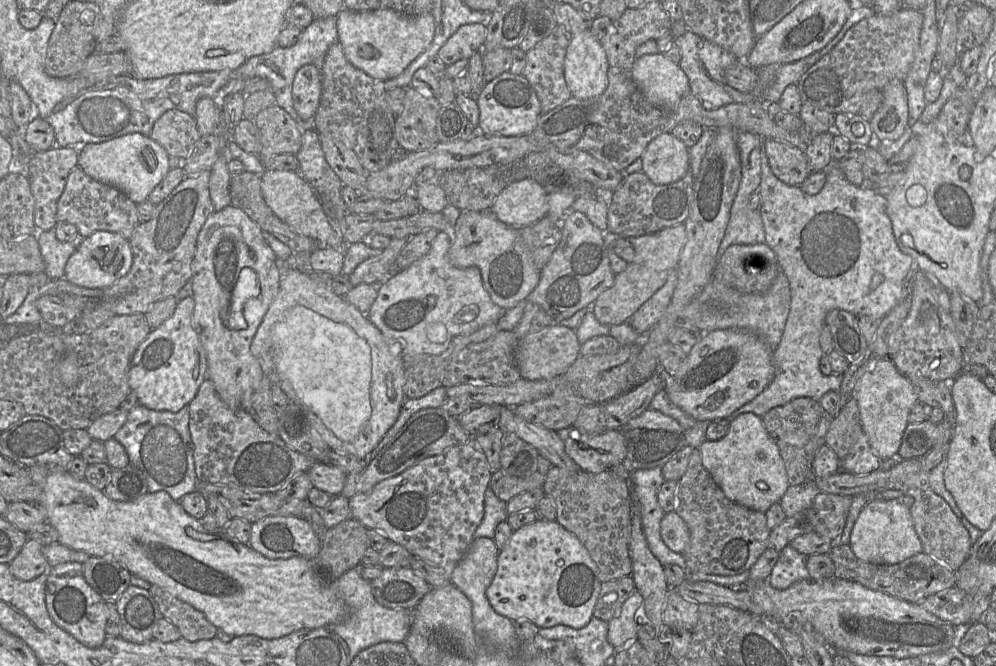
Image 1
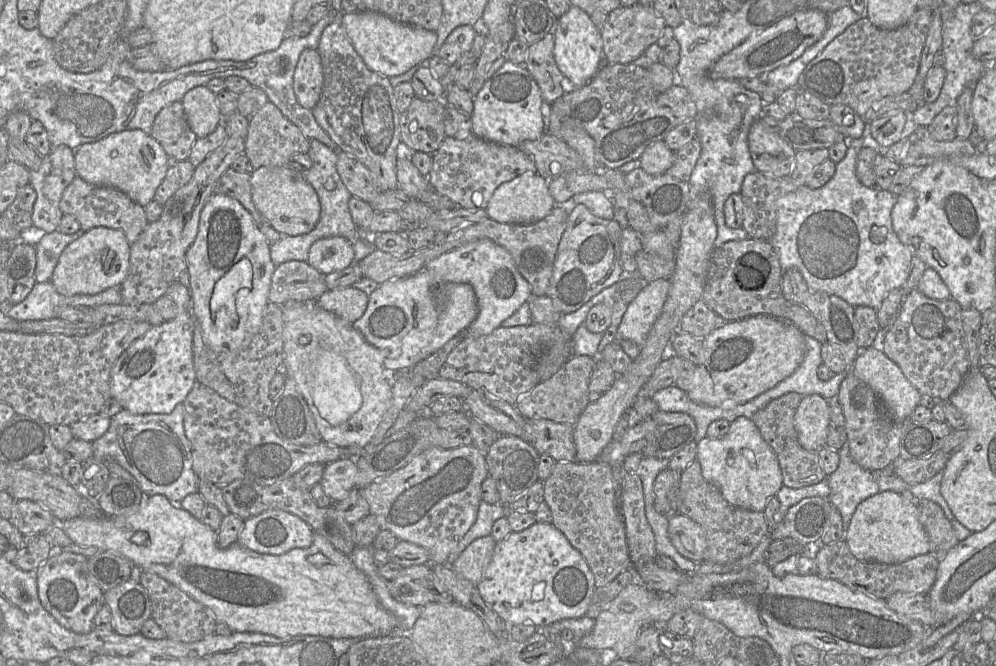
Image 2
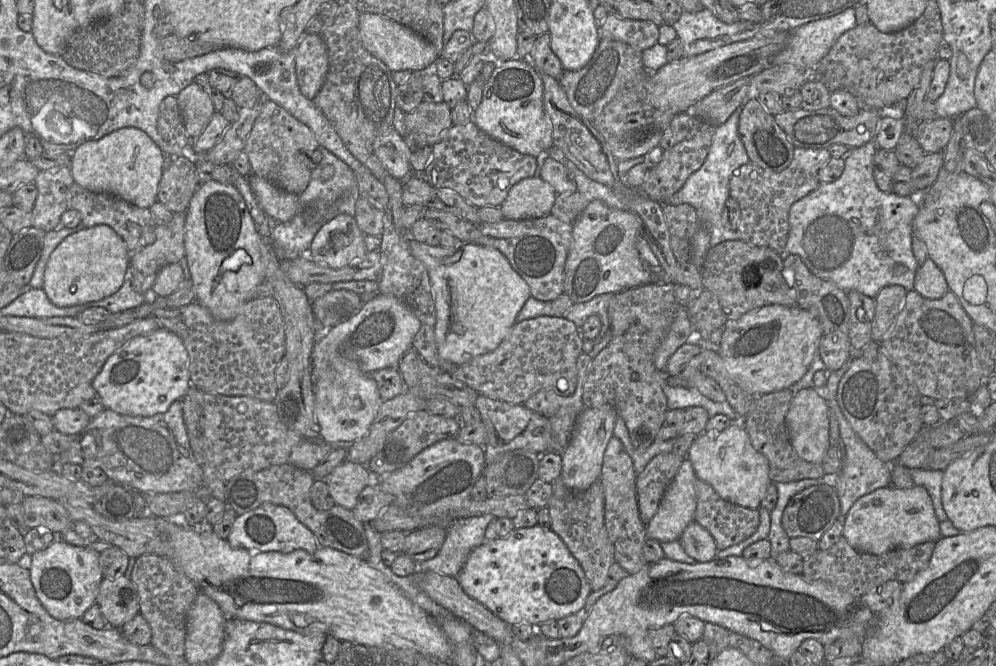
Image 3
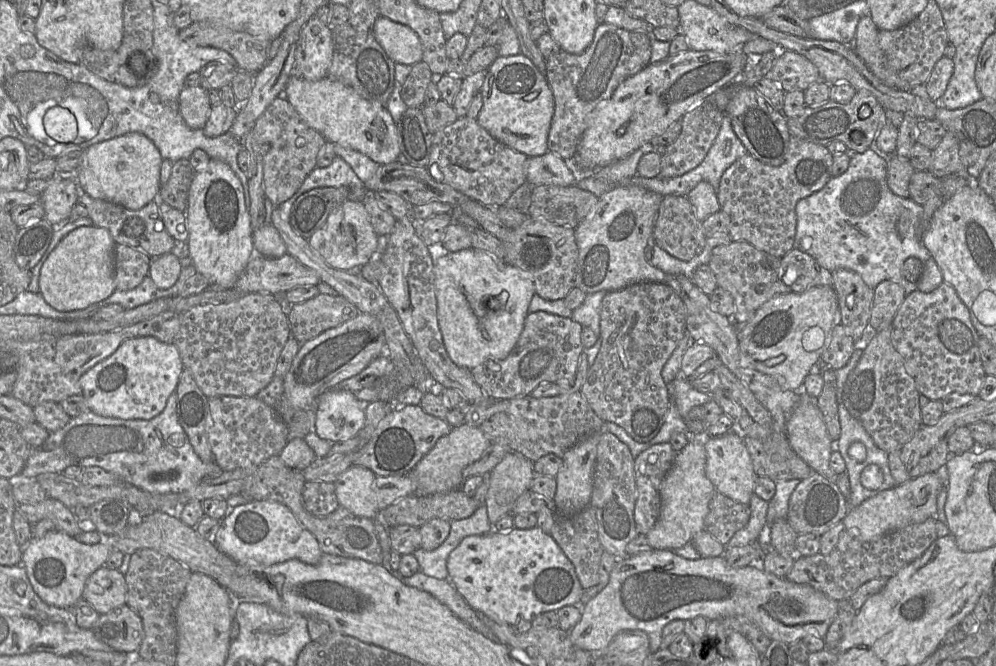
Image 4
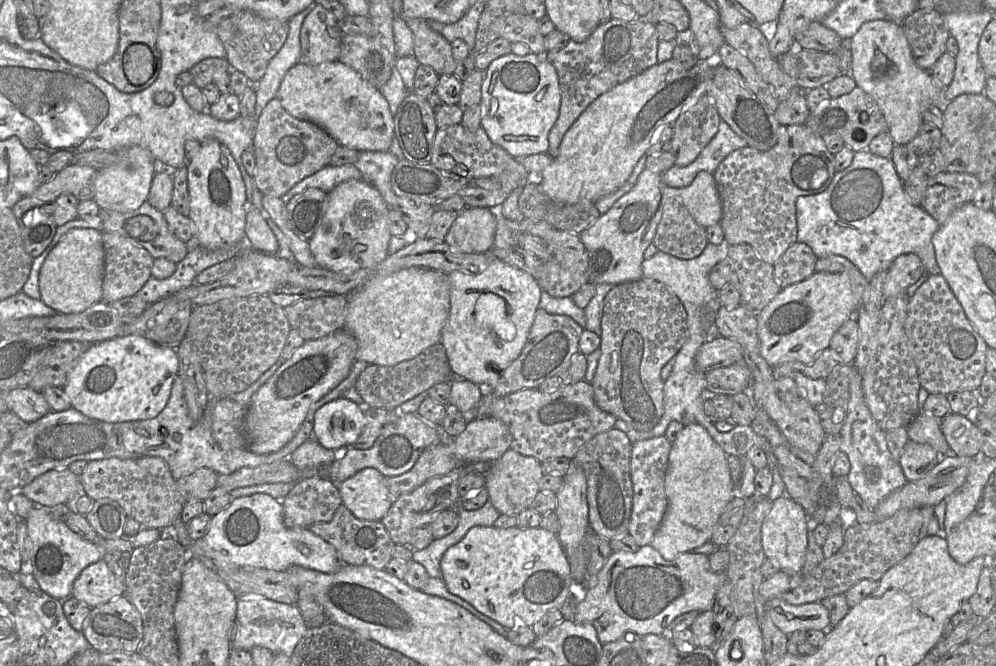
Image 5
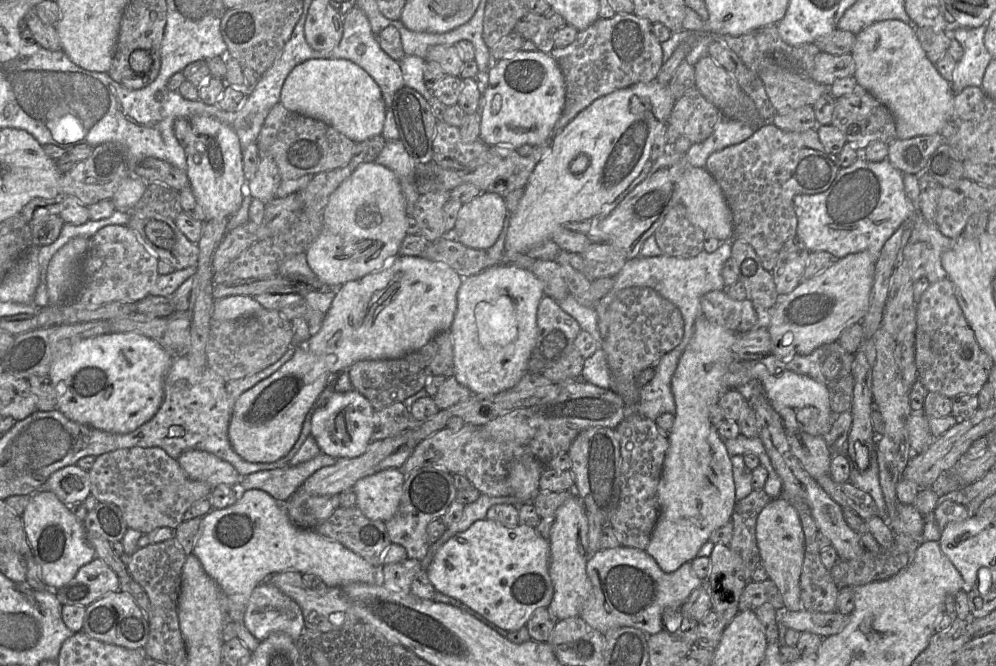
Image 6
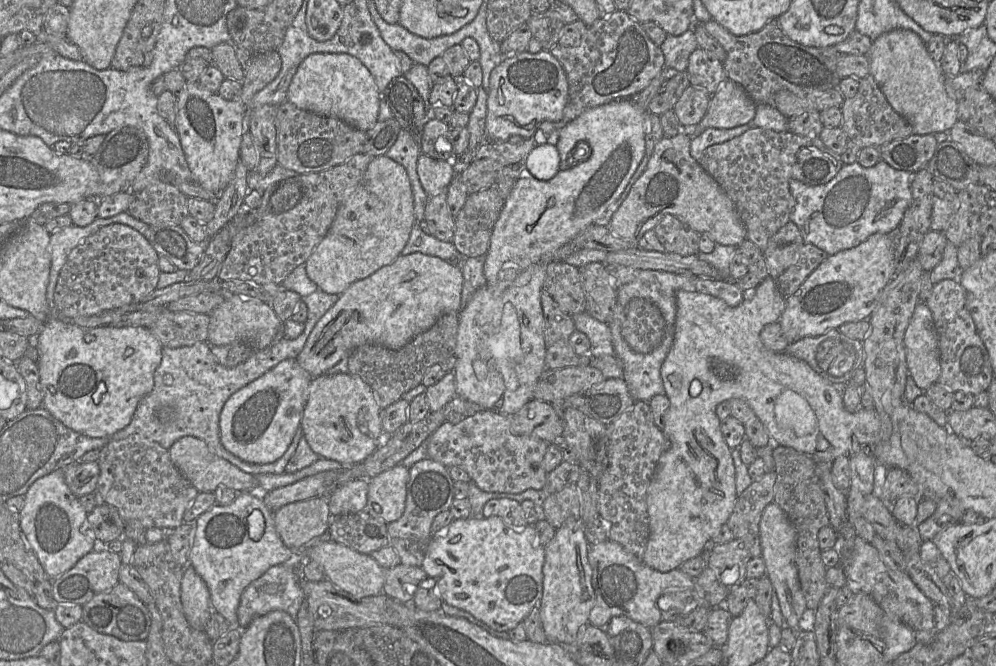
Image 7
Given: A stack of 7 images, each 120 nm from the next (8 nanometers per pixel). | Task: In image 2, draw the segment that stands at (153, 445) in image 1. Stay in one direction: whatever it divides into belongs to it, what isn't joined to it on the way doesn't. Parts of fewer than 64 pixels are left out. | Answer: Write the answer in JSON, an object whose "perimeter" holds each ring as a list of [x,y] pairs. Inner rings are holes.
{"perimeter":[[[179,403],[170,414],[133,414],[123,409],[111,417],[108,431],[92,442],[93,457],[102,461],[114,460],[137,481],[141,491],[148,496],[161,494],[172,503],[180,502],[189,494],[198,492],[199,478],[193,470],[191,444],[184,428],[184,404]]]}

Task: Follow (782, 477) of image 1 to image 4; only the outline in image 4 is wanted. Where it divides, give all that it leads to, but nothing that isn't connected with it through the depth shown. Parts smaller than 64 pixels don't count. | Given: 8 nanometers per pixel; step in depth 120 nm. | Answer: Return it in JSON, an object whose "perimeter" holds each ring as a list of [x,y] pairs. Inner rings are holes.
{"perimeter":[[[729,432],[719,437],[710,437],[705,440],[704,447],[706,451],[706,476],[716,491],[736,502],[749,505],[754,494],[756,479],[759,476],[754,472],[744,438],[739,437],[734,432]]]}

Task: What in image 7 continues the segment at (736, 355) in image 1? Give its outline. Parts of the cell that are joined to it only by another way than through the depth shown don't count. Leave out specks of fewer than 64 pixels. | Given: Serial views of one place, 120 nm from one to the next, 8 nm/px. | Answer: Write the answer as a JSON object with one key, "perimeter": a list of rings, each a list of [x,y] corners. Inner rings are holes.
{"perimeter":[[[897,227],[888,234],[874,233],[856,247],[828,256],[794,294],[785,298],[786,307],[778,322],[787,340],[794,343],[804,337],[821,336],[828,330],[838,329],[847,322],[869,320],[883,289],[895,275],[895,250],[898,242]]]}

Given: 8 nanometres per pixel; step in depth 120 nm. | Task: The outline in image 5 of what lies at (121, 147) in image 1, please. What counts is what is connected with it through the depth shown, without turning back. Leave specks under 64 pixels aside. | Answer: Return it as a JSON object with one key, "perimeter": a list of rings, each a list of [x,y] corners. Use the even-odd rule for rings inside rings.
{"perimeter":[[[138,145],[117,150],[116,153],[118,154],[116,164],[98,170],[93,200],[104,210],[121,213],[135,211],[148,200],[155,173],[166,170],[166,166],[158,163],[148,149]]]}

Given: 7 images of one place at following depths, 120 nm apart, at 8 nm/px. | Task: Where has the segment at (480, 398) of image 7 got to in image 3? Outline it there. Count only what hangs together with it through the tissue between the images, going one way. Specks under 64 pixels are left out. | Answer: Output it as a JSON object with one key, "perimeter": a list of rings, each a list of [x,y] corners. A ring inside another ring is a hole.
{"perimeter":[[[414,238],[409,241],[409,247],[412,255],[420,260],[428,271],[432,289],[434,292],[434,302],[436,309],[436,324],[435,324],[435,342],[439,356],[450,363],[456,365],[464,364],[476,356],[483,355],[495,350],[504,338],[508,335],[512,327],[516,324],[516,316],[522,309],[527,299],[531,296],[530,289],[525,280],[511,267],[508,259],[497,249],[482,246],[476,243],[463,243],[460,247],[444,248],[440,245],[430,246],[420,243]]]}

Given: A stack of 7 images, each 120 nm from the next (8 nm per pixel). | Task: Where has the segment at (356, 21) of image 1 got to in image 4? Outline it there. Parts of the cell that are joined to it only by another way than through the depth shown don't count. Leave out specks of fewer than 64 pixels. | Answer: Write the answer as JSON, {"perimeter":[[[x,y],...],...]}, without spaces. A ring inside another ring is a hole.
{"perimeter":[[[379,16],[373,26],[375,39],[395,62],[414,65],[422,61],[419,36],[407,25]]]}

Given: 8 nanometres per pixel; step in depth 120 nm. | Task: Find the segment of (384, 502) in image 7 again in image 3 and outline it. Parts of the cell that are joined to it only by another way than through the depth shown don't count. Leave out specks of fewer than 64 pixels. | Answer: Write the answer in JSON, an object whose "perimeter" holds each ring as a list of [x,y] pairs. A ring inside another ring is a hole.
{"perimeter":[[[345,460],[324,480],[336,505],[353,510],[361,491],[379,478],[374,476],[365,465]]]}

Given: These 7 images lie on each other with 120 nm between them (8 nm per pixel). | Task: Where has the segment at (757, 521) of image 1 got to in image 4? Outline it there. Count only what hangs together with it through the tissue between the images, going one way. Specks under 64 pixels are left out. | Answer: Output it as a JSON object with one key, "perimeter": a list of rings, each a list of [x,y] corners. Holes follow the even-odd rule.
{"perimeter":[[[715,492],[704,520],[704,530],[721,544],[727,545],[734,534],[747,525],[750,514],[749,505]]]}

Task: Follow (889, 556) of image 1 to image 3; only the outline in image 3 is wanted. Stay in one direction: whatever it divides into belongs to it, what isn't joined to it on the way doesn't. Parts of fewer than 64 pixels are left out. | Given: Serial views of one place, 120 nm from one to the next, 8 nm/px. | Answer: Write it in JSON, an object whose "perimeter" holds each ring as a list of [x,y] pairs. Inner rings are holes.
{"perimeter":[[[917,485],[910,489],[888,486],[859,498],[845,517],[842,535],[854,549],[874,555],[897,548],[911,548],[924,542],[937,542],[942,537],[931,497],[924,487]]]}

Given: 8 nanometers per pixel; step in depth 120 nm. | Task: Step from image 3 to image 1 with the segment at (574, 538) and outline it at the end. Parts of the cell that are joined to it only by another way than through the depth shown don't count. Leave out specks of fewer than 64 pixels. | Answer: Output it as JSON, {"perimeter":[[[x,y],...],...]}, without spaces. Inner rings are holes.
{"perimeter":[[[552,465],[546,474],[543,491],[555,501],[557,509],[556,521],[575,534],[588,550],[592,560],[599,569],[599,580],[601,583],[632,574],[632,560],[629,551],[632,494],[629,480],[619,477],[611,469],[592,474],[584,470],[572,472]]]}

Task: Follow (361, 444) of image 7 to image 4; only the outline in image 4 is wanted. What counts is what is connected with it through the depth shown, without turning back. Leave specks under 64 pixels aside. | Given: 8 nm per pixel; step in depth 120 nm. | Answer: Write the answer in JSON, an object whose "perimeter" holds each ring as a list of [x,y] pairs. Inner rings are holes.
{"perimeter":[[[332,388],[322,393],[317,402],[315,432],[321,439],[345,441],[363,428],[364,404],[350,391]]]}

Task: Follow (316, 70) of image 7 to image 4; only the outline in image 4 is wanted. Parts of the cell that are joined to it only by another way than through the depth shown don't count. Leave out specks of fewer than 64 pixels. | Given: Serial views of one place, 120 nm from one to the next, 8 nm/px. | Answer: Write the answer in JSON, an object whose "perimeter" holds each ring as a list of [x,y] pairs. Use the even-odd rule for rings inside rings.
{"perimeter":[[[292,75],[284,93],[301,118],[328,142],[357,150],[380,165],[396,161],[400,155],[396,123],[387,108],[363,98],[342,82],[328,76],[308,81],[300,75]]]}

